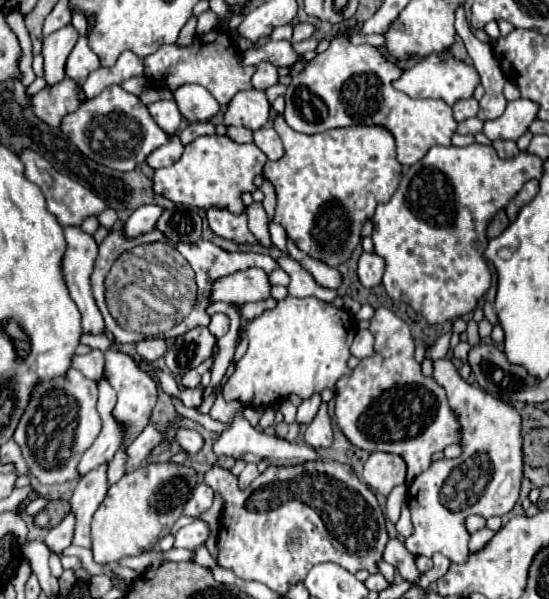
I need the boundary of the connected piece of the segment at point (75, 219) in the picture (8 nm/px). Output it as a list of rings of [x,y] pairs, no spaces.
[[[24,148],[20,152],[20,158],[26,166],[28,180],[32,180],[42,190],[42,194],[46,198],[46,204],[48,204],[48,210],[58,218],[58,222],[62,226],[80,226],[86,216],[92,216],[92,214],[98,216],[106,208],[102,198],[98,198],[96,194],[92,194],[90,190],[86,190],[82,184],[74,182],[72,178],[66,178],[64,174],[58,174],[54,170],[54,166],[50,166],[50,162],[46,162],[46,158],[42,158],[38,152],[34,152],[30,148]]]

